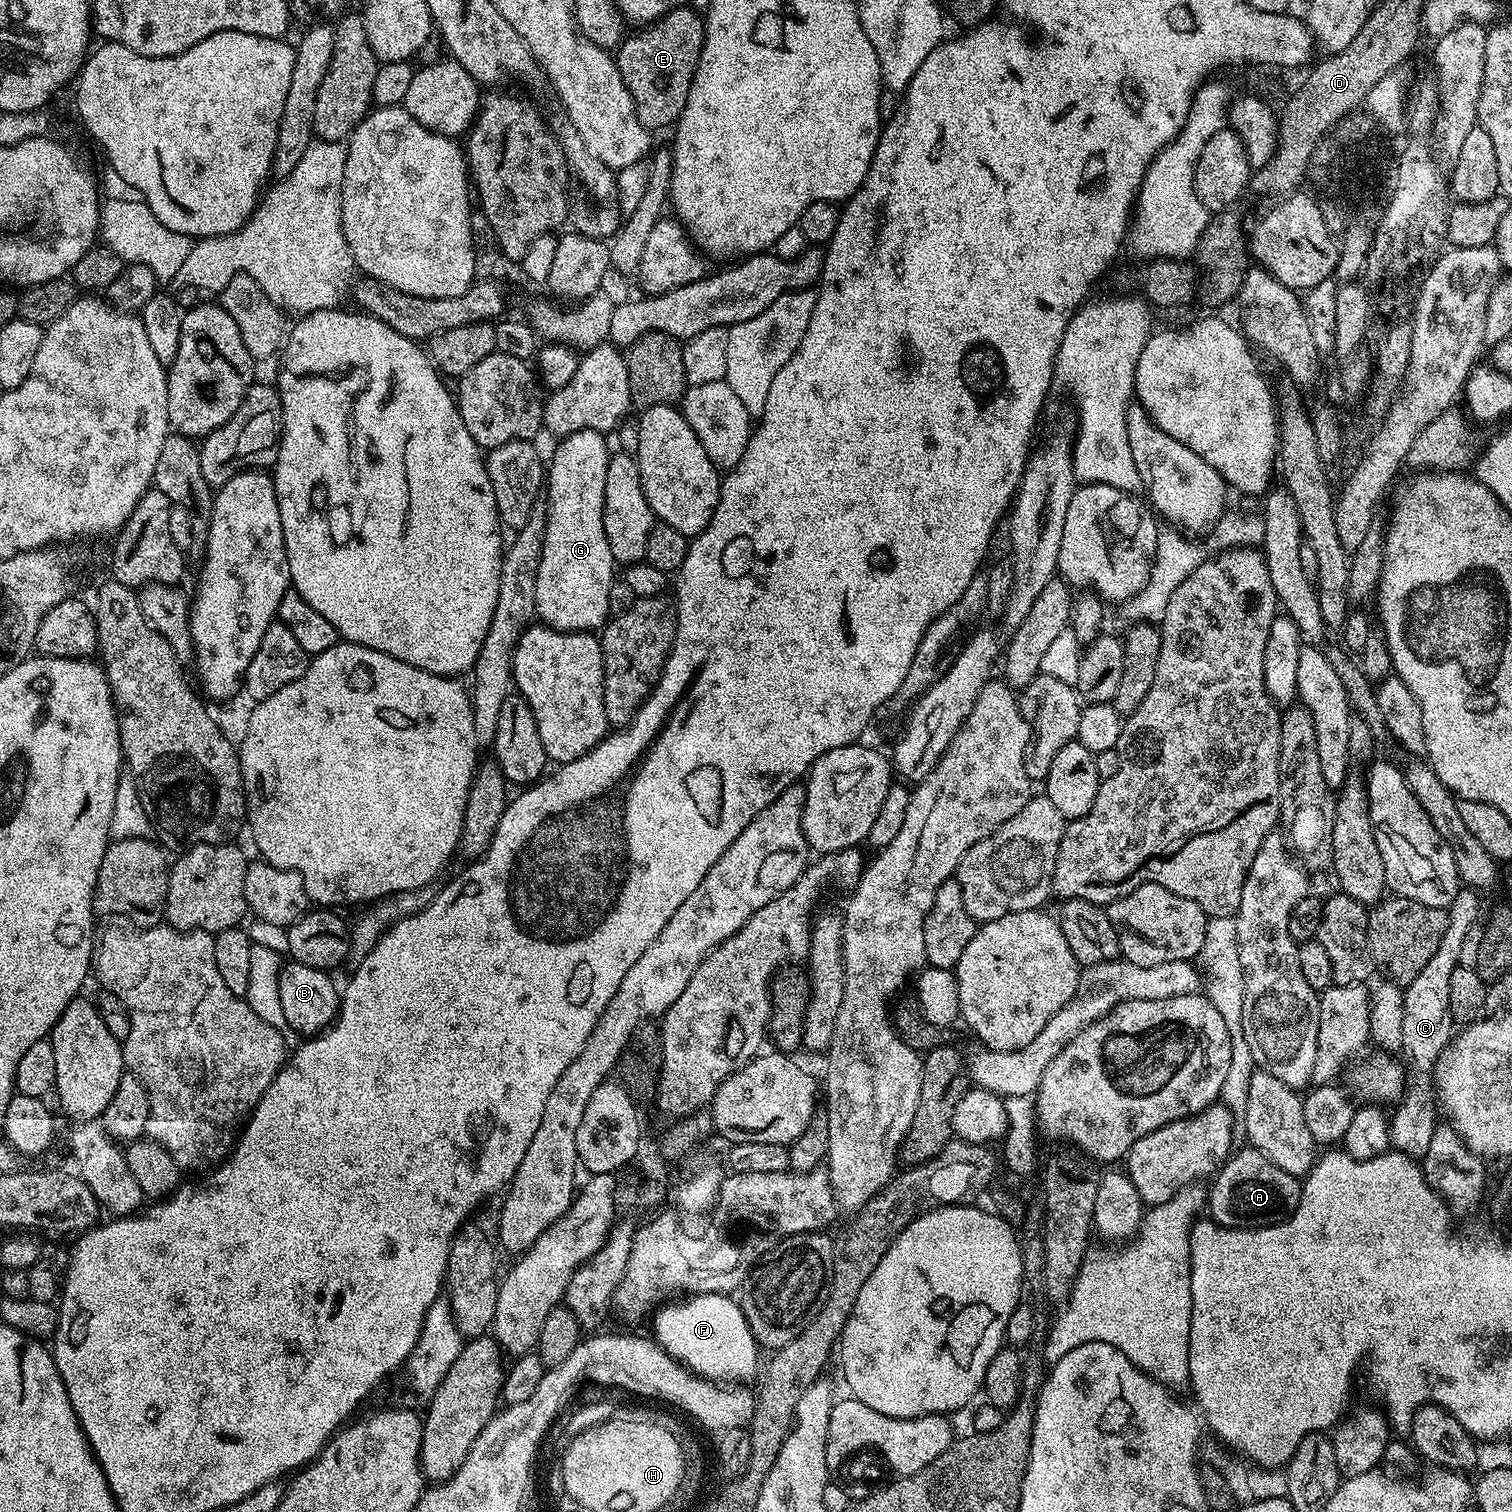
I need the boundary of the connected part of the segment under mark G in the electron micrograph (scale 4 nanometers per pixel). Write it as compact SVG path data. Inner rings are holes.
M578 430L563 437L546 464L546 495L548 521L541 561L538 562L536 613L543 623L560 632L590 632L603 629L610 613L610 586L614 583L612 571L618 568L606 542L604 525L604 495L606 494L606 466L610 447L603 435L594 430Z

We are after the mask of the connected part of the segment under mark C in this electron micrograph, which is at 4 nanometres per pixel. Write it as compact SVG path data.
M1461 887L1460 892L1454 894L1454 902L1450 902L1446 910L1448 913L1446 934L1442 934L1442 942L1438 942L1438 950L1434 950L1430 962L1426 962L1425 968L1418 973L1418 978L1414 978L1414 982L1403 985L1402 988L1404 1001L1402 1002L1402 1042L1399 1051L1404 1052L1403 1059L1411 1075L1407 1077L1404 1095L1391 1109L1393 1112L1390 1112L1388 1122L1388 1143L1395 1151L1413 1158L1424 1157L1438 1123L1438 1101L1432 1071L1438 1058L1448 1049L1448 1043L1454 1035L1454 1021L1448 1009L1450 974L1454 974L1454 970L1460 967L1462 941L1466 939L1466 934L1470 934L1477 927L1476 919L1480 916L1479 899L1481 900L1481 897L1475 888Z

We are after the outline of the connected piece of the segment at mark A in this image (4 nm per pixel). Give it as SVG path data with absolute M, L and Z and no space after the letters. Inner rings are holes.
M1244 1146L1241 1152L1233 1151L1210 1183L1212 1189L1209 1187L1206 1192L1206 1212L1224 1228L1264 1228L1267 1224L1279 1224L1300 1201L1301 1181L1274 1166L1266 1154L1251 1146Z

